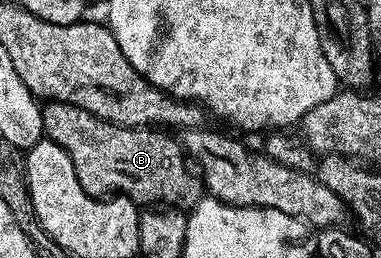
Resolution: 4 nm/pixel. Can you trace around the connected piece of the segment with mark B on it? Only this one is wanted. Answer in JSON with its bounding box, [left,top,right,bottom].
[42,101,205,213]

